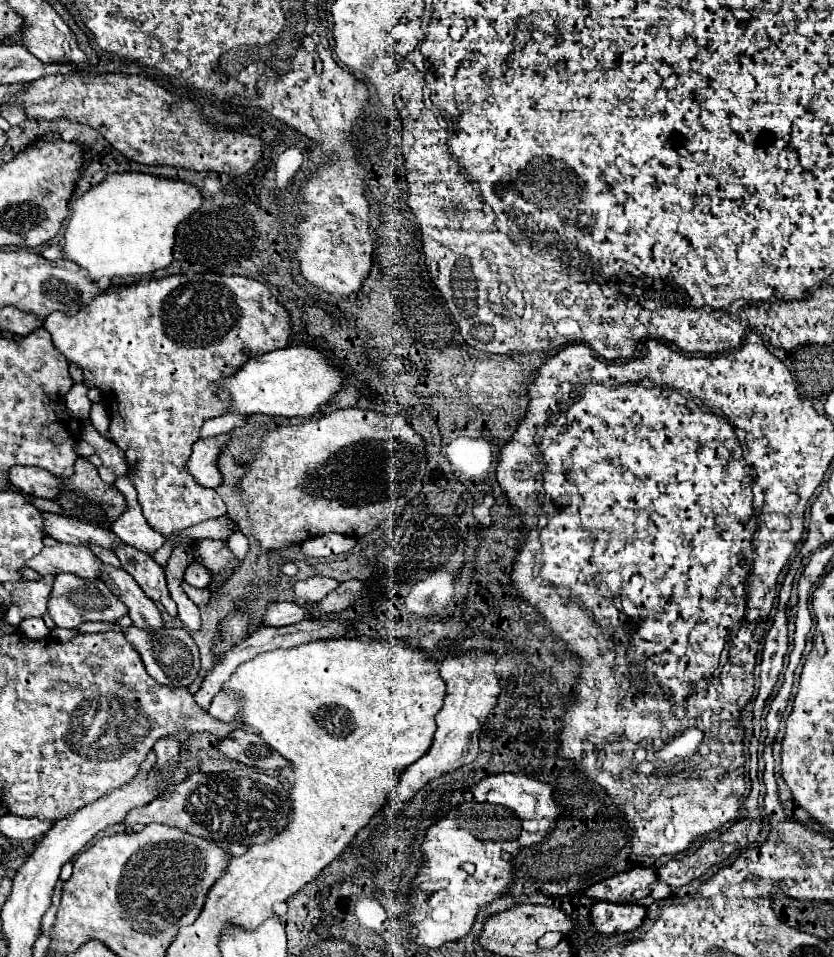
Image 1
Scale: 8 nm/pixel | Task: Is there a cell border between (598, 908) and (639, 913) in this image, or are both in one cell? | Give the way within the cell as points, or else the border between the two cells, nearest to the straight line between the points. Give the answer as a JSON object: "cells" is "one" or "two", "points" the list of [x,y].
{"cells":"one","points":[[599,921],[599,927],[610,925],[626,922]]}

